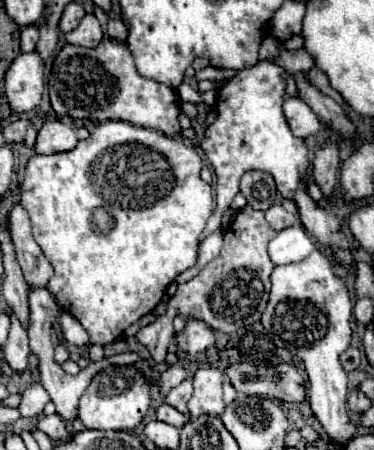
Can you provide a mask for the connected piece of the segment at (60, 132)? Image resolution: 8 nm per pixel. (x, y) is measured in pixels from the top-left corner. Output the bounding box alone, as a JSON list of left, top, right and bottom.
[37,120,77,154]

